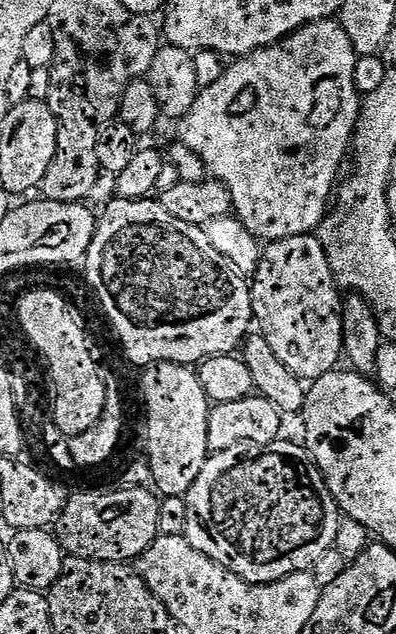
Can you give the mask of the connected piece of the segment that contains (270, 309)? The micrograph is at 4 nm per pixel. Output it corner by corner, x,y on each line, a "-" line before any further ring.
300,234
284,238
278,242
268,243
261,255
261,263
251,282
253,292
253,316
259,332
271,344
271,352
287,364
287,368
297,378
312,380
321,378
338,369
343,358
345,333
343,332
343,309
339,287
333,273
327,252
323,248
320,237
313,234

